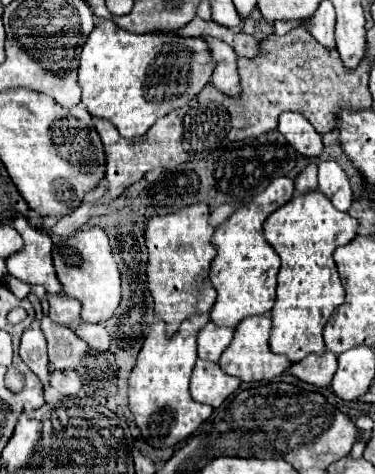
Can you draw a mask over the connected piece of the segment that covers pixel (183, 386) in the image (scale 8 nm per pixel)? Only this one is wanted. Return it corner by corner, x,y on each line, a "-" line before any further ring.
195,315
183,323
183,327
169,339
165,335
165,325
157,321
151,333
143,341
137,363
129,375
129,409
141,429
143,439
155,447
165,449
189,437
211,413
211,405
201,405
189,395
189,377
197,361
197,331
209,321
209,315

